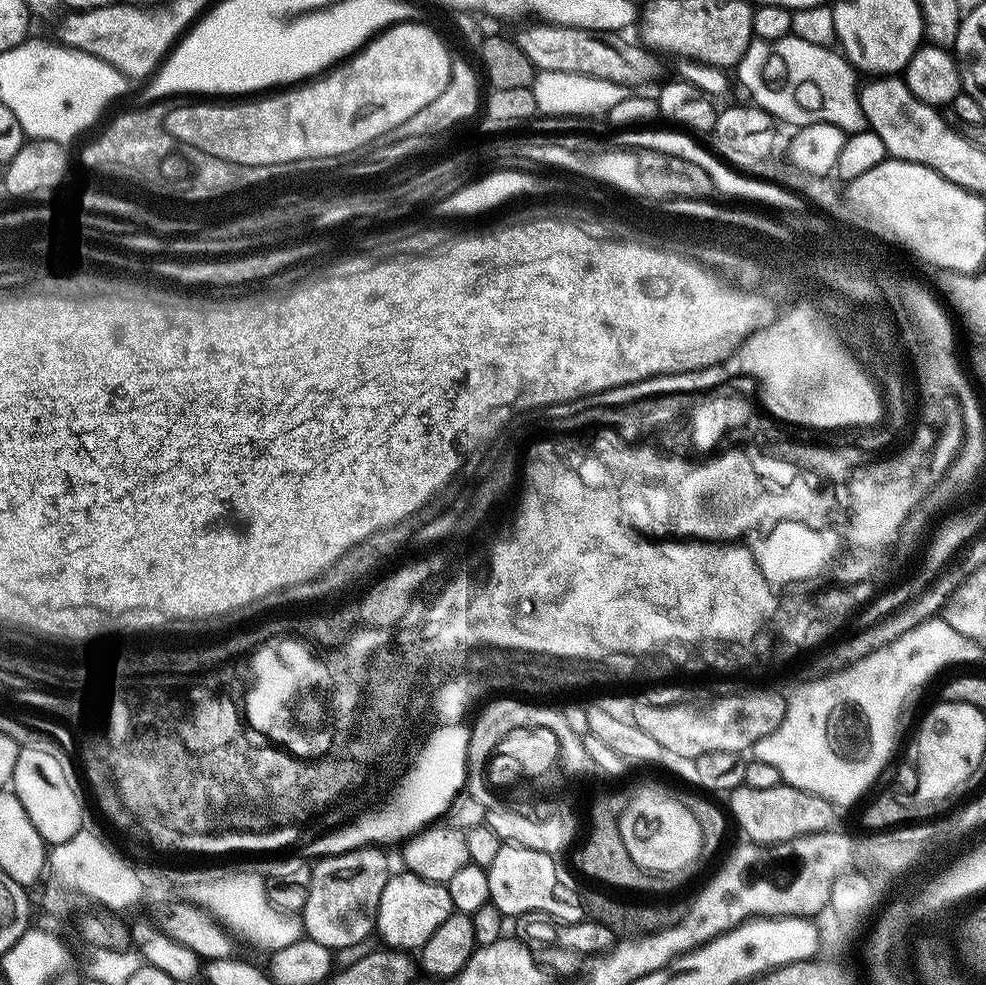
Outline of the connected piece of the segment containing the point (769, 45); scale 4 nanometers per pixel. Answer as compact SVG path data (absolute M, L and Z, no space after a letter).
M793 34L776 40L756 38L735 65L734 76L736 72L741 86L752 95L751 103L777 121L785 120L791 126L833 124L846 134L863 132L868 128L868 119L860 109L858 79L847 59L832 50Z

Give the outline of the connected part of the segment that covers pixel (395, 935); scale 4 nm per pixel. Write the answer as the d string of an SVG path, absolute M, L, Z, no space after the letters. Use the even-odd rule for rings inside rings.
M400 870L400 873L389 875L386 890L376 911L375 931L385 940L392 950L420 950L424 943L437 930L438 926L450 918L454 909L450 902L447 887L429 880L418 878L413 872Z

